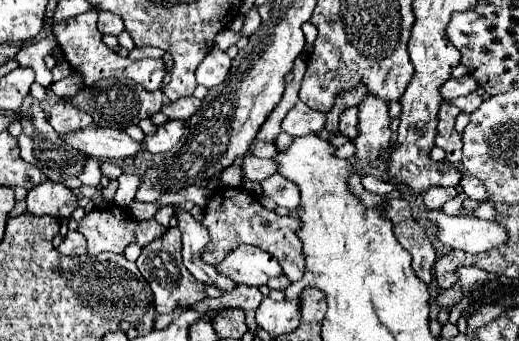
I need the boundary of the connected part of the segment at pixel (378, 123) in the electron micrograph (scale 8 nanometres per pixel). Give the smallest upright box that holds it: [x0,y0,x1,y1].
[357,94,391,162]

